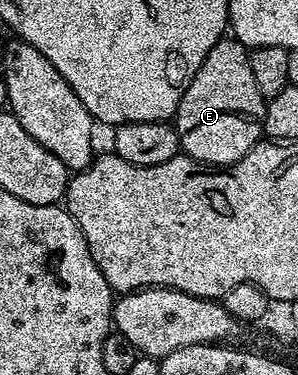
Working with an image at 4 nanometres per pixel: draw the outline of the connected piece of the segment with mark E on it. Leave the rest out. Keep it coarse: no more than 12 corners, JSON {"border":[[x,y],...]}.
{"border":[[224,39],[181,95],[186,156],[235,165],[264,136],[248,46]]}

